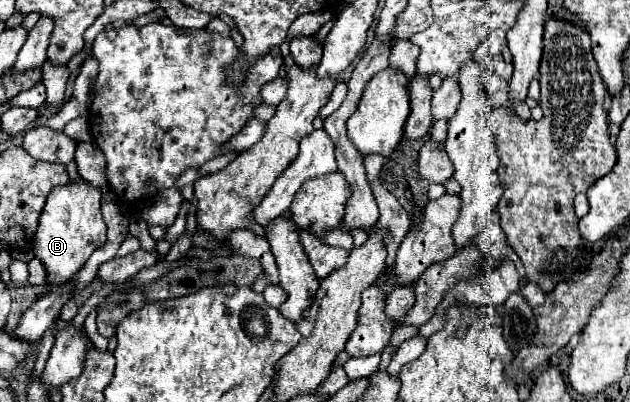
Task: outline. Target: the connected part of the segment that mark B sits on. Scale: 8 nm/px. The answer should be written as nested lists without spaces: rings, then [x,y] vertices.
[[[82,178],[66,186],[56,186],[42,210],[40,224],[34,236],[34,256],[46,268],[46,284],[62,286],[72,280],[72,276],[86,264],[90,254],[104,246],[106,224],[100,212],[100,190],[86,184]]]

